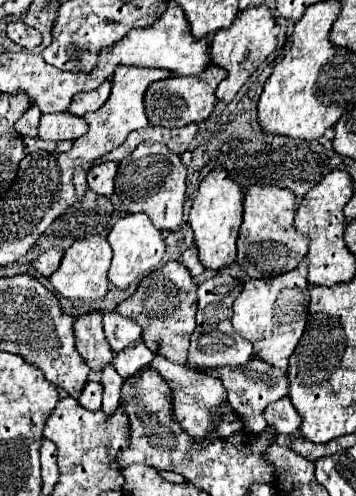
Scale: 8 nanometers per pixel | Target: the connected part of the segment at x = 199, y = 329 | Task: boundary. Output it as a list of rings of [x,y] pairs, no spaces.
[[[220,272],[198,286],[196,330],[192,332],[192,338],[190,338],[190,352],[188,352],[188,364],[186,364],[194,372],[206,374],[208,370],[218,370],[224,366],[238,368],[238,366],[244,366],[244,362],[248,362],[248,358],[252,356],[250,342],[238,336],[232,328],[232,302],[240,294],[240,288],[242,284],[226,272]]]

